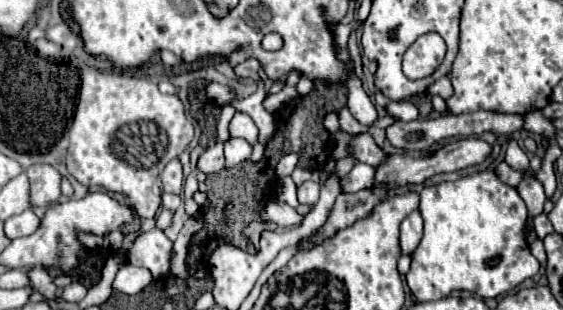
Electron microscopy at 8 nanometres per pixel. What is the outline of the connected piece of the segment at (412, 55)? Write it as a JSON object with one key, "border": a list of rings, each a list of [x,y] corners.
{"border":[[[426,33],[418,37],[418,41],[414,41],[410,49],[404,53],[402,61],[404,75],[410,79],[428,77],[430,73],[434,73],[434,69],[438,69],[444,55],[446,55],[444,39],[438,33]]]}

